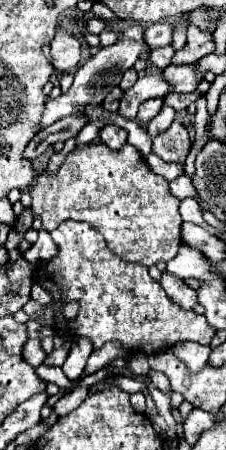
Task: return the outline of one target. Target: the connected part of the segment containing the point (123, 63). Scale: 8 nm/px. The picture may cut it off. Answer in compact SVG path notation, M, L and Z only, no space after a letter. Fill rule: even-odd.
M132 26L128 28L130 38L120 38L120 42L98 50L92 58L86 60L84 66L78 68L78 72L74 74L74 84L70 86L70 90L66 94L60 94L58 98L48 98L46 100L46 110L44 110L44 118L42 118L42 128L54 124L56 120L60 120L62 116L70 116L76 108L84 108L86 104L100 104L106 94L120 84L120 76L134 66L134 62L140 58L140 54L144 50L148 50L148 46L144 44L144 30L142 26Z

